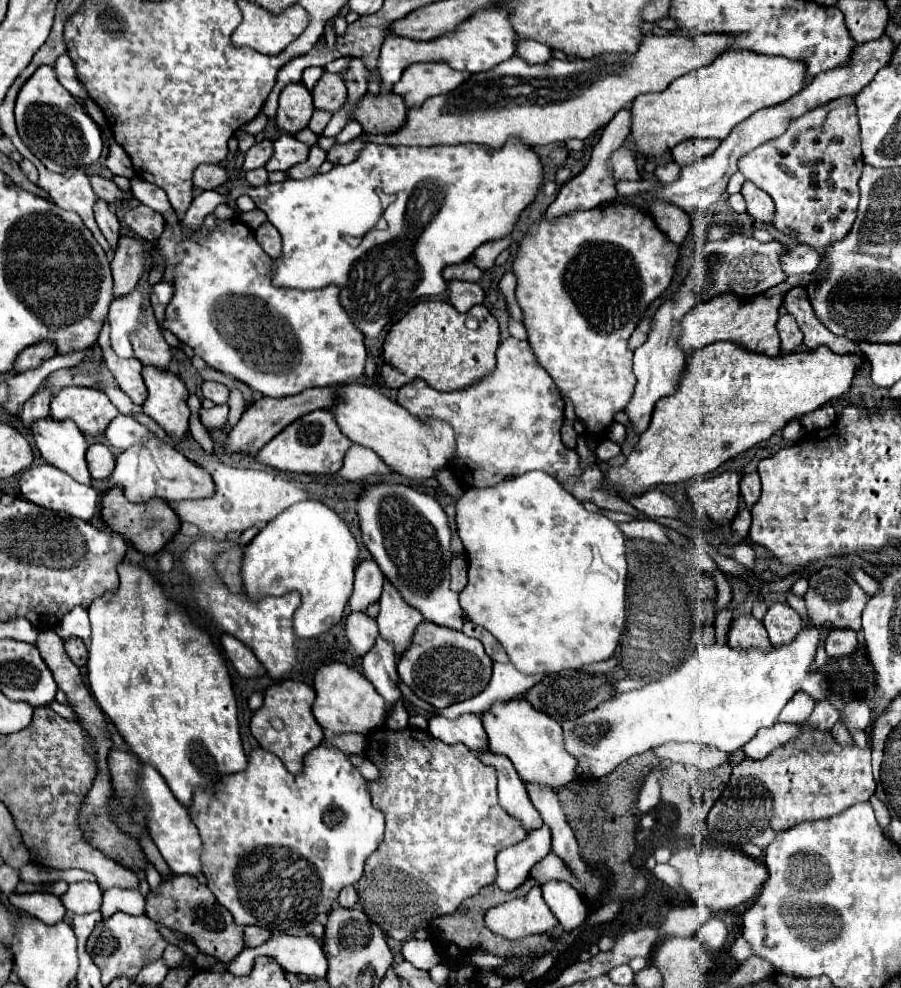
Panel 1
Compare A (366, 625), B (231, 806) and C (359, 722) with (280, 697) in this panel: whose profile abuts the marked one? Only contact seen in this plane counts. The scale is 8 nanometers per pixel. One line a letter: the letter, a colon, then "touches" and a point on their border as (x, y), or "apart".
A: apart
B: touches (283, 762)
C: touches (313, 712)

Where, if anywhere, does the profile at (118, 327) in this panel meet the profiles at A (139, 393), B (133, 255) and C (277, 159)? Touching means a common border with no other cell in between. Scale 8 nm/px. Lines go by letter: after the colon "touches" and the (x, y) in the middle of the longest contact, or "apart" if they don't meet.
A: touches (111, 346)
B: touches (126, 293)
C: apart

